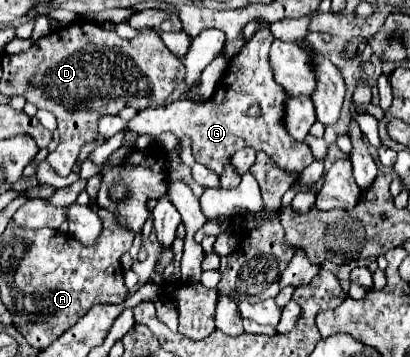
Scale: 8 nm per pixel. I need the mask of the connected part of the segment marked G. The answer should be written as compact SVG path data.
M264 24L260 32L248 44L244 44L244 48L230 60L223 78L220 78L222 88L216 88L210 102L196 106L192 102L182 100L162 108L140 110L128 123L120 116L104 114L98 120L99 134L110 138L127 127L132 132L150 134L154 138L158 138L166 130L176 136L186 134L192 138L192 152L196 162L208 166L218 176L222 174L226 162L234 156L234 152L246 146L266 152L278 162L278 166L282 166L282 170L300 174L308 164L312 164L314 156L306 142L296 142L284 128L284 106L288 94L272 78L272 68L268 62L272 40L274 36Z

